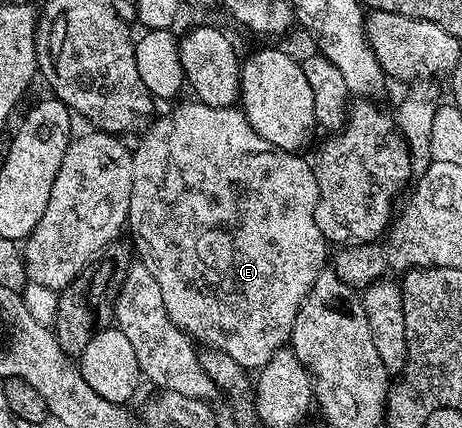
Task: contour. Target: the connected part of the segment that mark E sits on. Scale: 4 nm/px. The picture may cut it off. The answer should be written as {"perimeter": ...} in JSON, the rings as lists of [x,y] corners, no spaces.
{"perimeter":[[[197,100],[189,101],[179,101],[177,103],[179,106],[175,110],[168,111],[163,118],[155,117],[149,123],[145,133],[141,135],[142,143],[136,148],[133,147],[134,163],[132,164],[128,230],[134,233],[132,242],[137,247],[137,257],[150,269],[152,276],[156,276],[156,284],[160,284],[160,296],[164,296],[164,308],[179,329],[193,336],[199,343],[206,342],[202,344],[232,356],[236,364],[247,368],[253,368],[253,366],[261,368],[268,364],[269,358],[277,349],[289,343],[296,312],[304,296],[308,296],[316,276],[328,262],[328,254],[326,258],[328,243],[316,224],[316,200],[318,199],[316,176],[312,172],[309,161],[301,153],[281,150],[261,138],[252,128],[252,124],[248,124],[241,109],[234,106],[216,108]]]}

